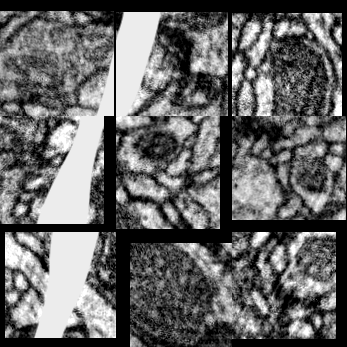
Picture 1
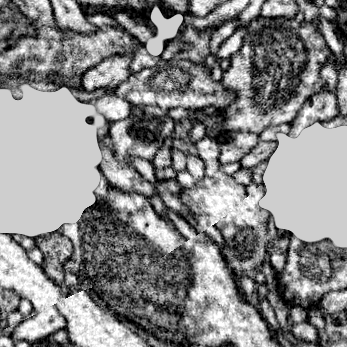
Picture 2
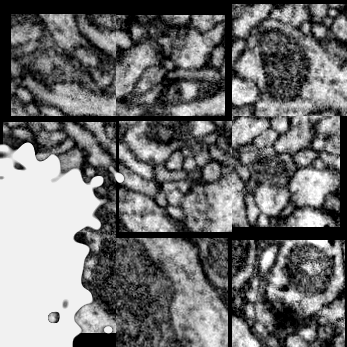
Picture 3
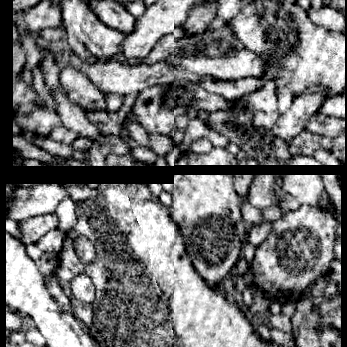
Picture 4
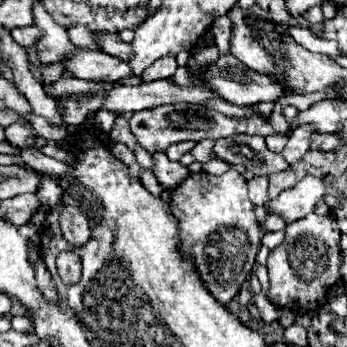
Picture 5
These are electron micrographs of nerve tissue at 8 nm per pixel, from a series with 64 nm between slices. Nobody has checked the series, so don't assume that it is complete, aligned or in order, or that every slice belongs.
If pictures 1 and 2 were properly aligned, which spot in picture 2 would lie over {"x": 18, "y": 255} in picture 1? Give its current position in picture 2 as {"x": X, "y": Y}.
{"x": 31, "y": 273}

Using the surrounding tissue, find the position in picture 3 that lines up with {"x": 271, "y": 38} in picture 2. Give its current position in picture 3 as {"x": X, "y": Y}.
{"x": 280, "y": 44}

